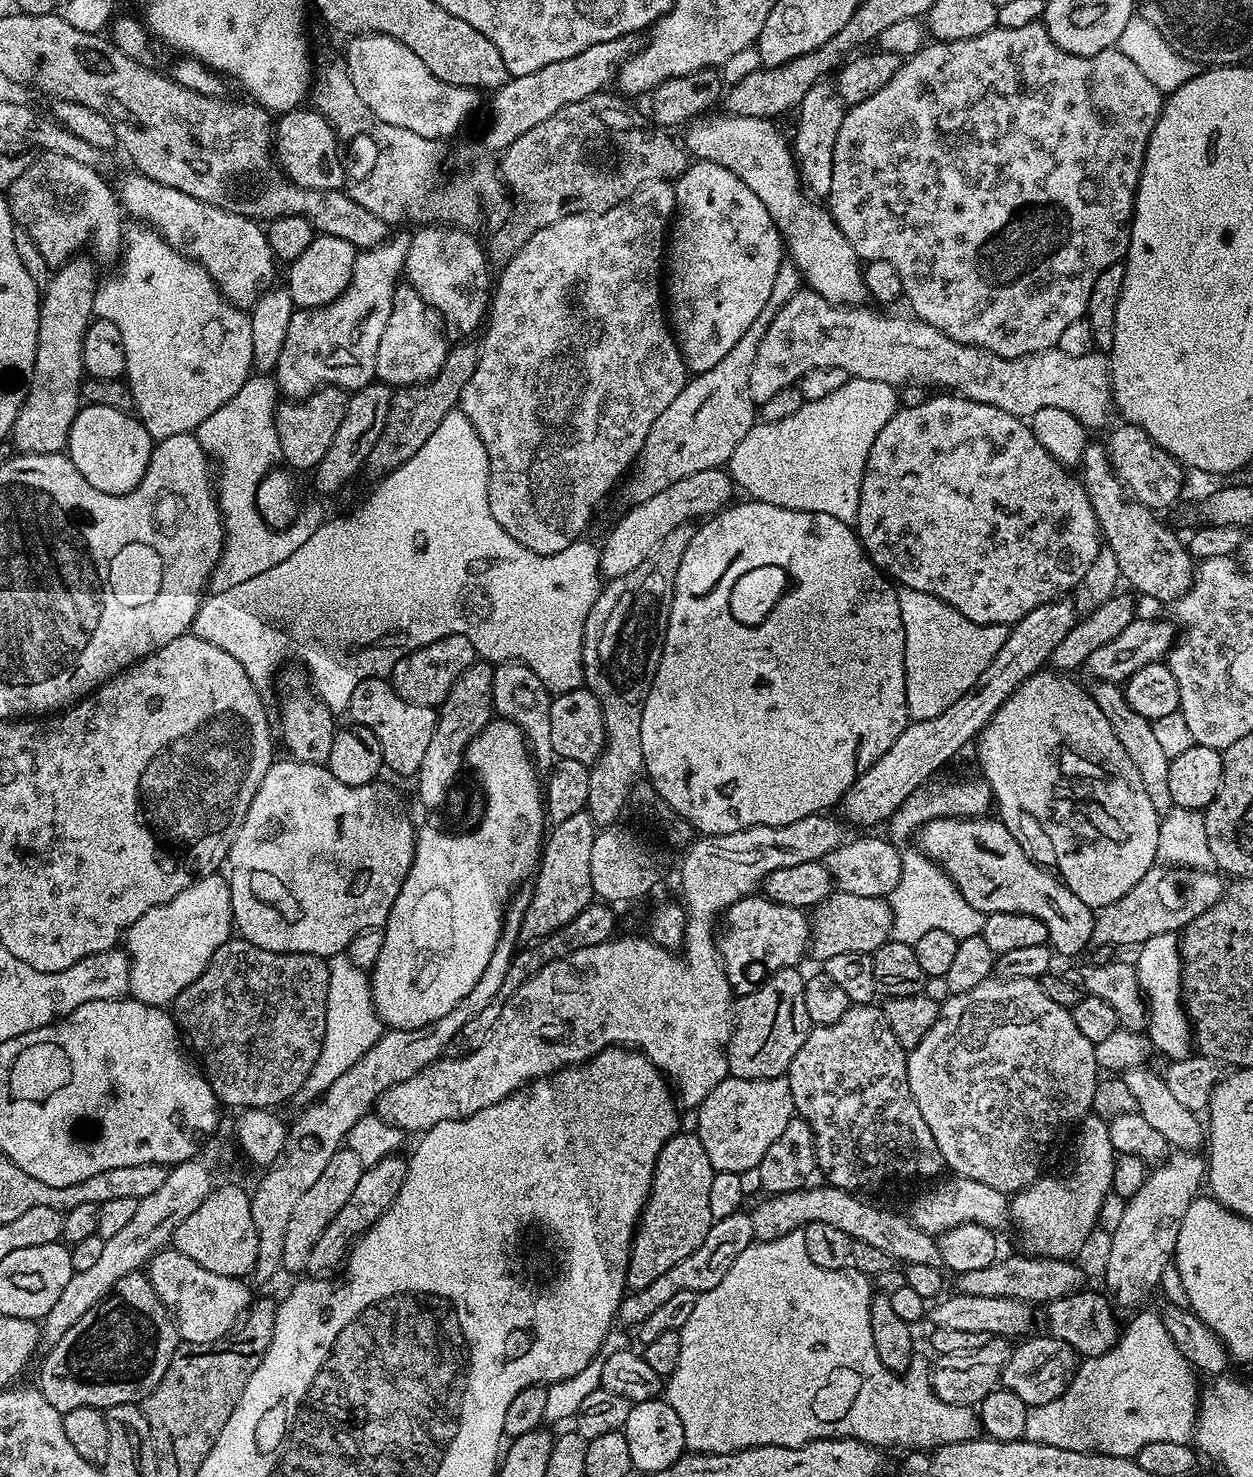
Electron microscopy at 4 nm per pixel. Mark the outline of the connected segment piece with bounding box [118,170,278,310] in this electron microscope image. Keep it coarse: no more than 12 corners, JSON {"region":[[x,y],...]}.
{"region":[[135,170],[123,211],[251,309],[273,287],[268,233]]}

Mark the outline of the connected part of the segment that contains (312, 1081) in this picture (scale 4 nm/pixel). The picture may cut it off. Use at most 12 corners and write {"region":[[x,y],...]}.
{"region":[[327,957],[326,1034],[311,1102],[382,1035],[369,973]]}

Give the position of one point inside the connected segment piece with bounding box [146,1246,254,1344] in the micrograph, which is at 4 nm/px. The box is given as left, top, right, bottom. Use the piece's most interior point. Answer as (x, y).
(205, 1306)

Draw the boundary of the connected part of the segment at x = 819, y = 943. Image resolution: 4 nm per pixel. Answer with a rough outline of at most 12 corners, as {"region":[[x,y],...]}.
{"region":[[834,890],[811,909],[810,956],[871,954],[892,905]]}

